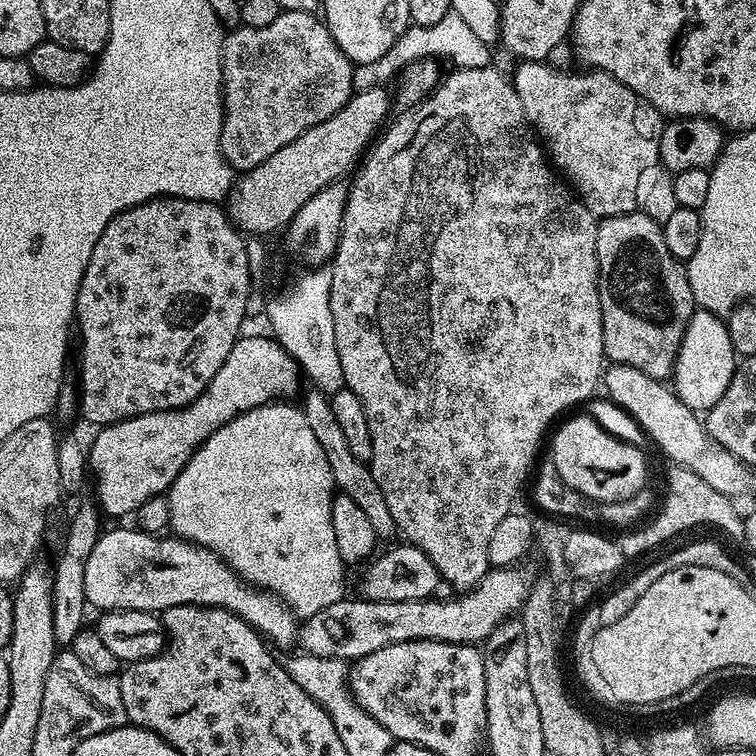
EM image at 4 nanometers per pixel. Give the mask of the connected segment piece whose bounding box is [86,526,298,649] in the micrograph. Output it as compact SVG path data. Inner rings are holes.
M135 526L129 528L112 528L98 538L94 550L90 550L90 558L86 558L86 598L89 605L99 610L138 610L162 614L170 606L183 604L201 604L207 608L225 608L242 618L251 628L255 628L261 636L267 638L277 649L295 645L298 640L298 617L280 597L243 579L221 558L217 552L203 548L200 544L192 544L172 534L156 535L141 532Z

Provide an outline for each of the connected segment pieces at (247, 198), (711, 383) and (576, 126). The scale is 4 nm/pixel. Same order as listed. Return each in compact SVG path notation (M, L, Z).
M384 88L357 91L346 106L338 110L338 114L310 126L301 136L294 138L294 142L282 146L282 150L274 150L266 162L241 171L226 197L229 220L241 233L253 232L251 235L256 238L268 238L279 228L280 231L287 229L294 214L298 214L298 210L302 210L302 206L306 206L318 190L343 181L361 163L362 157L385 127L389 119L388 107L391 109L393 104L389 89L388 92Z
M697 310L692 313L682 338L682 346L676 355L676 365L672 368L671 387L676 396L697 414L707 413L726 394L730 378L736 373L738 357L730 342L728 325L717 313Z
M517 63L516 76L511 81L551 163L596 217L637 211L651 171L661 165L660 139L665 117L608 72L588 70L585 76L571 76L550 65Z

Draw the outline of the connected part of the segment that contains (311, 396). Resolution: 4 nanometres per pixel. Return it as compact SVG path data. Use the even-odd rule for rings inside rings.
M315 390L306 392L303 393L305 396L302 401L306 422L318 438L319 444L322 445L322 451L326 454L326 462L330 462L330 474L334 478L337 489L343 495L350 497L364 511L366 519L370 521L370 526L374 526L374 534L381 541L390 539L392 535L395 537L398 529L394 522L394 514L390 514L390 506L386 506L386 497L382 495L378 482L374 482L371 467L365 461L354 458L354 454L350 454L350 445L346 443L346 437L334 419L331 399Z

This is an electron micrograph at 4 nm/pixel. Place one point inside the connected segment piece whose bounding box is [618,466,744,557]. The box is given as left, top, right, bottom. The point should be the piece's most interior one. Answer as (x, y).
(689, 502)

